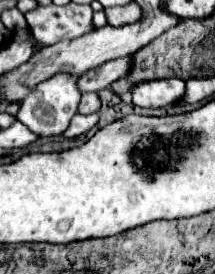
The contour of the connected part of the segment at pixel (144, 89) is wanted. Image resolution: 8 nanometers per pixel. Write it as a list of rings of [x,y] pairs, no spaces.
[[[176,77],[140,83],[132,89],[132,103],[138,107],[150,107],[150,109],[172,107],[180,103],[180,97],[184,97],[184,89],[186,89],[186,83]]]

